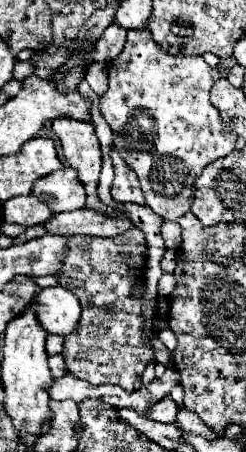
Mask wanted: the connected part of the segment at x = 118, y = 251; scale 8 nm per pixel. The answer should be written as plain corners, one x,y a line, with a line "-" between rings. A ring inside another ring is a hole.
134,227
126,233
102,239
102,237
78,237
66,255
64,269
58,275
60,283
68,287
82,305
82,317
78,327
66,335
64,351
66,367
78,379
86,379
94,385
118,385
124,391
134,391
136,375
154,359
150,341
144,341
140,331
140,299
130,299
132,285
144,277
146,265
146,239
144,233

